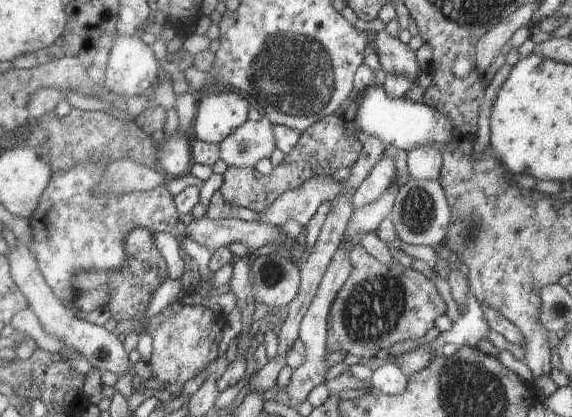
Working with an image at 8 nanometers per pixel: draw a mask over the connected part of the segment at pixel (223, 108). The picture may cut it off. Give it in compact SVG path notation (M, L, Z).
M215 89L198 99L192 138L220 144L247 121L251 105L237 93L223 93Z

